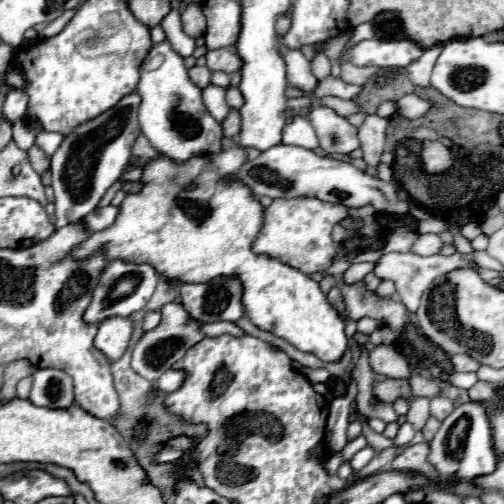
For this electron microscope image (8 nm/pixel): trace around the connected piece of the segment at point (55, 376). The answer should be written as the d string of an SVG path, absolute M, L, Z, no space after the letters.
M36 369L32 375L30 401L38 407L64 409L74 403L70 377L60 369Z

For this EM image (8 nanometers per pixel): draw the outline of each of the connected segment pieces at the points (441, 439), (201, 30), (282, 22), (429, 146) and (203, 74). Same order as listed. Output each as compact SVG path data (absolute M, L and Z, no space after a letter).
M462 403L458 405L440 425L434 439L428 443L430 453L428 461L442 477L450 477L454 481L474 481L482 475L494 473L498 465L498 455L492 443L492 429L488 423L486 409L480 403Z
M198 3L188 5L188 9L182 13L182 29L190 37L202 37L206 33L206 19L202 15L202 7Z
M290 8L285 14L278 15L276 21L277 34L283 37L289 30L292 19L292 9Z
M424 141L422 147L424 147L422 149L422 163L428 173L442 173L442 171L450 169L450 165L454 165L450 149L444 147L442 143Z
M196 65L196 67L190 69L190 77L198 87L206 87L210 83L210 69Z

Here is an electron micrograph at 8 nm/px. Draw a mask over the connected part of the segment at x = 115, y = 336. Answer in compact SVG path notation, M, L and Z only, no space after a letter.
M126 317L120 319L106 319L100 329L98 335L94 339L94 345L110 359L116 361L128 347L130 341L130 333L132 333L132 323Z

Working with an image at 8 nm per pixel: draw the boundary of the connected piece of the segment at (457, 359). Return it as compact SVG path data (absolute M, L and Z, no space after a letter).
M454 355L452 357L452 365L454 365L454 371L478 371L478 361L474 361L472 357L466 357L466 355Z

